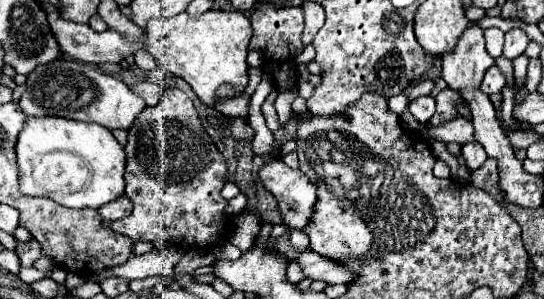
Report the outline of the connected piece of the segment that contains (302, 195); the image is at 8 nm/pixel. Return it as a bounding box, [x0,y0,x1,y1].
[259,160,317,230]

